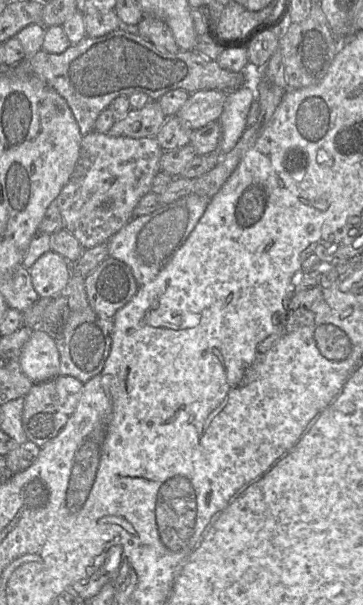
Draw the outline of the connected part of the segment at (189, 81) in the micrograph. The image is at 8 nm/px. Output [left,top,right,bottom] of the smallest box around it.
[29,28,262,136]

